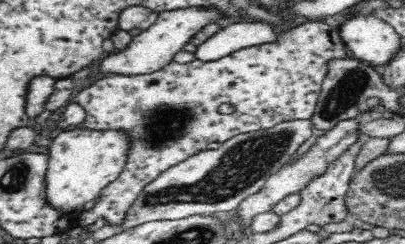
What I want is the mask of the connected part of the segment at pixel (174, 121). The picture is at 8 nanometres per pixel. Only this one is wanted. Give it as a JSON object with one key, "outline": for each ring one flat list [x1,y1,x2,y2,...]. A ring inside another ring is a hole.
{"outline":[[309,20,277,34,274,43,233,51,218,61,202,62,194,59,192,63,184,64,173,61,164,69,148,74,108,74,82,89,74,97,74,102,86,110,83,127,91,130,123,129,131,135,131,148,119,178,105,187,91,210,81,211,81,228,91,228,100,217,106,218,109,225,118,225,144,186,170,167,206,150,208,143,224,143,236,135,270,129,280,122,311,119,328,71,327,64,334,57,346,58,346,48,339,28,333,28,322,20],[222,103,231,104,235,110,231,114,220,113,218,107]]}

